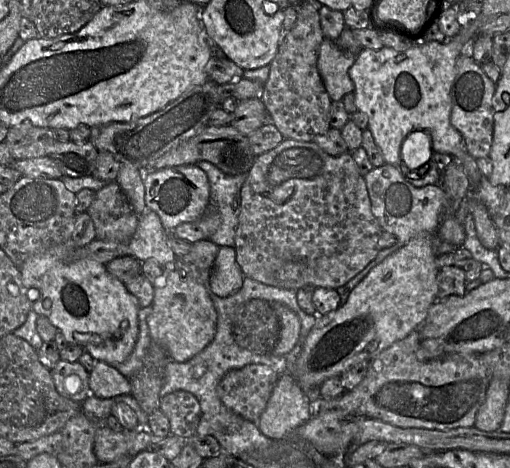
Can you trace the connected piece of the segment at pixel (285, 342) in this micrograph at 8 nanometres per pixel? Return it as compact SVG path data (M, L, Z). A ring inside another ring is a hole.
M270 302L280 325L279 338L271 354L286 356L296 345L300 336L300 319L298 315L284 304Z

